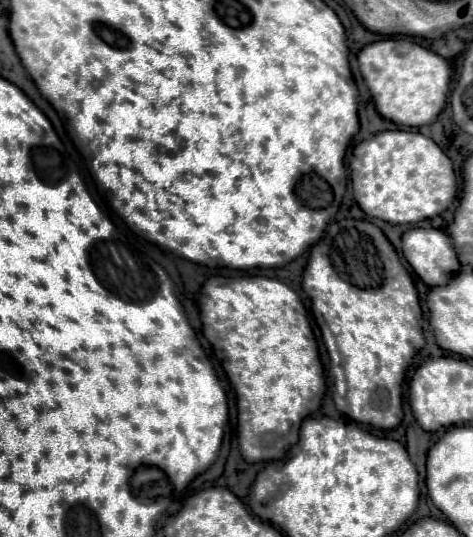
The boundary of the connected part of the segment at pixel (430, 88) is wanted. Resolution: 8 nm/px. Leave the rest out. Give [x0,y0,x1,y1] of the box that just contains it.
[358,40,451,126]

